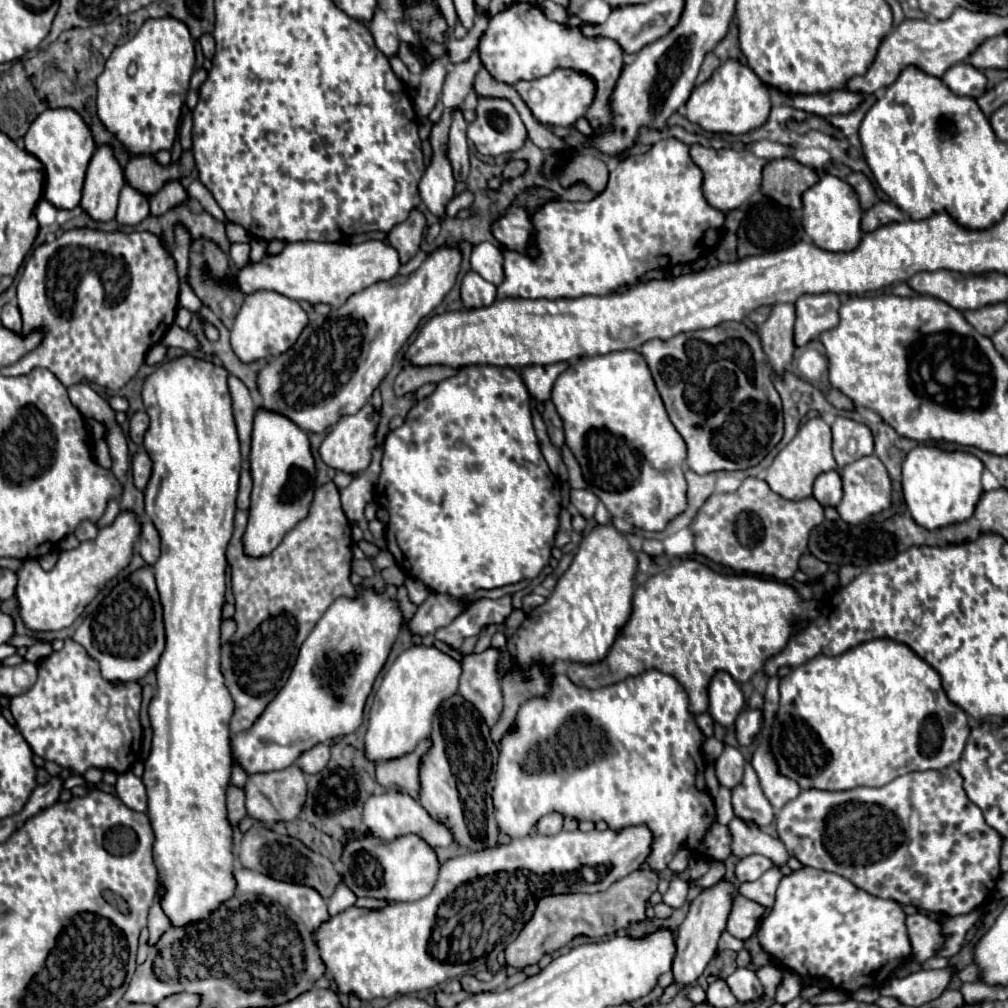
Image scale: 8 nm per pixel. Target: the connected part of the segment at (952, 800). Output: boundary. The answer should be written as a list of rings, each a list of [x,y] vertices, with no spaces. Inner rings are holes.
[[[949,765],[945,769],[931,769],[931,771],[923,771],[923,773],[907,773],[901,775],[899,779],[893,779],[891,783],[883,785],[883,787],[857,787],[851,791],[819,791],[819,789],[811,789],[811,791],[801,791],[791,803],[787,803],[779,813],[777,813],[777,833],[779,839],[783,841],[783,845],[787,847],[789,855],[797,857],[803,865],[811,865],[817,869],[825,869],[831,873],[837,873],[841,877],[845,877],[847,881],[851,881],[855,887],[877,895],[877,897],[885,897],[885,899],[893,899],[901,905],[913,905],[917,909],[927,909],[933,913],[945,913],[945,915],[961,915],[961,913],[969,913],[977,907],[981,907],[981,903],[989,897],[989,893],[995,887],[995,881],[999,877],[999,853],[1001,853],[1001,835],[991,829],[985,819],[983,813],[977,805],[973,805],[963,789],[963,779],[959,775],[959,771]]]

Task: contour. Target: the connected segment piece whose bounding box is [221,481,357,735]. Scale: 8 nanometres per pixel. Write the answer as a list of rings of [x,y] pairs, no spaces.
[[[333,481],[315,489],[309,515],[299,521],[269,555],[251,559],[251,555],[243,551],[247,519],[249,511],[235,513],[235,531],[227,549],[237,631],[221,647],[221,671],[235,701],[235,713],[231,717],[233,735],[247,731],[285,685],[301,643],[327,607],[341,595],[355,597],[357,593],[349,581],[351,523],[341,509],[339,489]]]

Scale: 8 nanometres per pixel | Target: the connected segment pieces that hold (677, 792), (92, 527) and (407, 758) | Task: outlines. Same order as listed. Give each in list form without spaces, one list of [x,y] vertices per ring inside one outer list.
[[[645,671],[641,675],[635,677],[627,677],[621,683],[609,685],[609,687],[601,687],[601,689],[587,689],[587,687],[577,687],[571,683],[571,679],[563,673],[553,675],[551,679],[551,695],[547,699],[531,699],[527,701],[515,719],[515,729],[507,731],[501,739],[501,755],[499,755],[499,769],[497,769],[497,783],[493,789],[493,805],[495,805],[495,819],[501,827],[503,833],[507,833],[509,837],[525,837],[529,833],[529,829],[547,813],[557,811],[561,815],[569,815],[577,821],[593,821],[597,823],[599,819],[605,821],[613,831],[619,831],[619,827],[635,827],[639,823],[647,823],[647,827],[651,827],[651,833],[655,835],[653,843],[651,843],[651,855],[647,855],[647,865],[655,871],[663,871],[667,869],[669,861],[673,859],[673,855],[679,849],[689,849],[695,851],[695,855],[707,857],[711,861],[725,861],[731,857],[731,833],[727,831],[727,825],[721,825],[717,821],[717,813],[715,813],[715,803],[707,791],[705,785],[705,763],[703,763],[703,743],[705,743],[705,735],[699,729],[699,725],[695,723],[693,713],[689,711],[689,699],[687,693],[683,689],[683,685],[667,673],[661,671]]]
[[[81,523],[81,525],[75,529],[73,535],[75,535],[80,542],[83,542],[87,541],[87,539],[95,539],[97,531],[99,531],[97,523]]]
[[[425,739],[419,743],[411,755],[403,755],[403,759],[389,759],[387,763],[377,763],[375,779],[385,789],[397,789],[401,793],[419,797],[419,759],[429,749],[431,741]]]

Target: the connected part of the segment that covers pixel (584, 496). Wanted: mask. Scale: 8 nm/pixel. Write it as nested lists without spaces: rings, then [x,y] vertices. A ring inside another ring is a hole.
[[[579,489],[579,491],[571,491],[571,503],[573,507],[585,517],[585,519],[591,519],[593,513],[595,513],[595,507],[599,503],[597,495],[593,495],[589,489]]]

